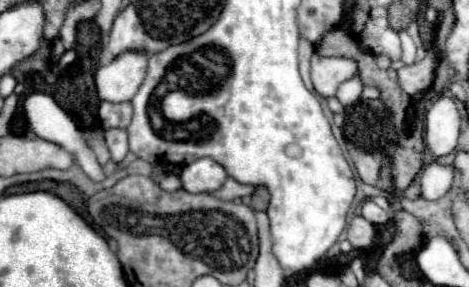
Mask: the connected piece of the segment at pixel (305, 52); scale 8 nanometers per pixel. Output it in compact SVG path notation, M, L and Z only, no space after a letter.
M305 38L299 40L299 68L301 68L301 78L303 78L303 82L309 88L313 88L311 80L309 80L309 60L311 60L313 50L315 50L315 46L309 40L305 40Z

